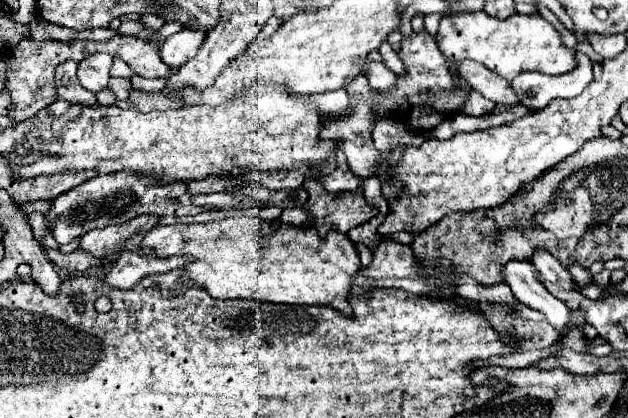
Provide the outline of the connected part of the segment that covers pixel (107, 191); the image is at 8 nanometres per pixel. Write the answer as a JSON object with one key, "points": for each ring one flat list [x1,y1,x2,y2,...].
{"points":[[115,172,115,174,99,174,67,192,63,196,53,198,53,206,45,212,47,228,55,236,59,244,69,244,71,240,83,236,93,228,105,228,111,224,123,224,141,214,155,216,185,216,199,214,201,210,191,206,191,194,187,192,187,184,171,182,171,184,151,184,143,176,135,176,133,172]]}

